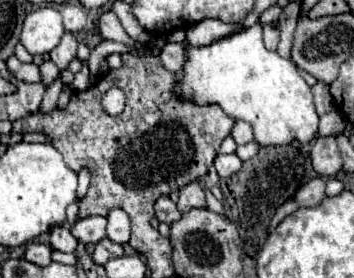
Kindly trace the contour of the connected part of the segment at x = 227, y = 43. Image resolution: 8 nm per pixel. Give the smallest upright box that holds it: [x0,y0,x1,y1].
[176,22,318,146]

